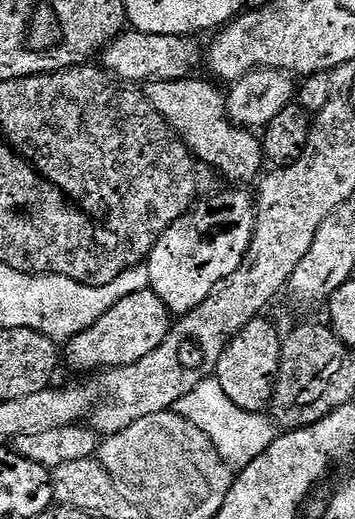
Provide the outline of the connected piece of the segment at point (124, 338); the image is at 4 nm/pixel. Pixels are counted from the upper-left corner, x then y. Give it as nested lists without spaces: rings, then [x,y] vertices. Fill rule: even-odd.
[[[150,289],[139,291],[130,297],[122,297],[122,301],[118,301],[109,311],[102,313],[102,317],[94,321],[94,325],[67,340],[68,363],[76,371],[98,370],[97,372],[101,369],[134,365],[142,361],[142,357],[154,353],[154,349],[158,349],[158,345],[166,341],[172,324],[168,306]]]

